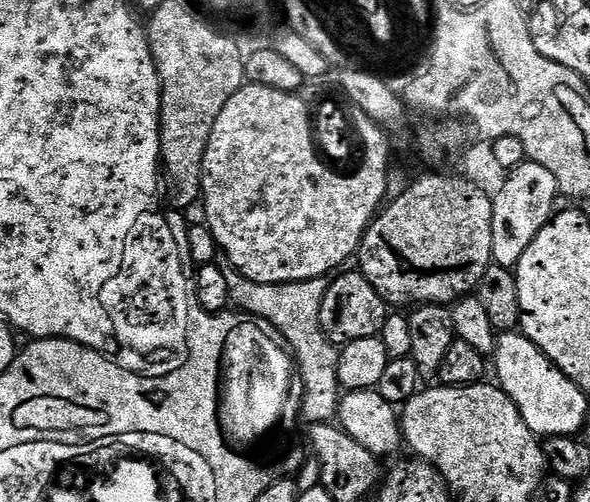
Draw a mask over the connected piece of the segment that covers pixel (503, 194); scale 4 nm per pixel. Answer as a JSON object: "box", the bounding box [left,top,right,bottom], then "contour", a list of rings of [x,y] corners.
{"box":[491,160,559,270],"contour":[[[531,160],[519,167],[508,170],[505,182],[492,194],[493,214],[491,215],[491,251],[493,264],[516,270],[523,251],[531,247],[531,239],[543,231],[543,227],[552,219],[559,190],[555,175],[539,163]]]}

